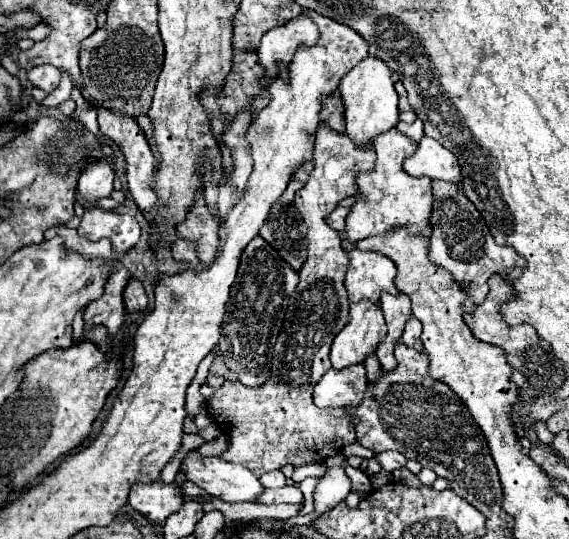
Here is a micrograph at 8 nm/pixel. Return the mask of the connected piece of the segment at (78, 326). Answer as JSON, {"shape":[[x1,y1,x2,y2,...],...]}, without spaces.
{"shape":[[85,308,79,310,73,319,72,323,72,331,73,331,73,341,74,343,78,343,80,339,82,339,83,335,83,328,84,328,84,320,83,320,83,314,84,314]]}

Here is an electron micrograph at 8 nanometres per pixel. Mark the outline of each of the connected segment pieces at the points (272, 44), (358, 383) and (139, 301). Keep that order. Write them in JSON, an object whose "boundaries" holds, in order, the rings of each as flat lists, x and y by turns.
{"boundaries":[[[292,19,286,25,274,27,264,33,258,47,258,65,268,77,276,77,280,67,286,67,300,43,316,43,318,31,310,19]],[[362,363,344,367,340,371,330,369,314,387,314,403,318,407,346,407,360,403,366,385,368,379]],[[130,279,128,287,124,289,124,305,126,311,144,311,148,305,148,295,138,279]]]}

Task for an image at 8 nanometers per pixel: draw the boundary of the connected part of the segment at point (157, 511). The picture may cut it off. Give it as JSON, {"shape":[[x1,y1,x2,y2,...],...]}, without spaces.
{"shape":[[158,477,156,481,134,483,128,495,128,503,148,521,162,523,168,515,180,509,182,495,176,483,166,483,162,477]]}

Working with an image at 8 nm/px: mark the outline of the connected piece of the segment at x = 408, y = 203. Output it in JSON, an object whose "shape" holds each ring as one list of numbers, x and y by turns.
{"shape":[[396,127,380,133,372,139,372,147,376,151,376,163,372,171,364,171,356,177,358,193,356,203,350,209,346,219,346,237,350,241,360,241,368,235,380,235,398,225,408,225,412,233,430,235,430,209,432,209,432,193,428,177,412,177,402,169,402,161,416,151,418,143,408,135,400,133]]}

